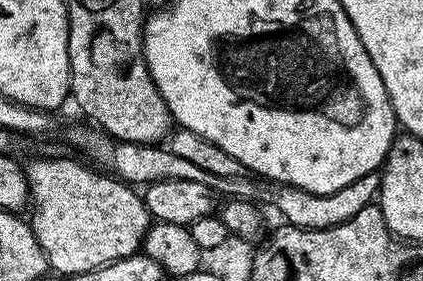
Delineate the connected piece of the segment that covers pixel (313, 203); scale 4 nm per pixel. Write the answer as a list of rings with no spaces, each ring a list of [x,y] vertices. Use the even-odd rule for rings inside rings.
[[[85,126],[89,127],[69,127],[66,129],[65,133],[69,137],[70,143],[83,150],[91,159],[89,160],[90,162],[94,164],[99,163],[97,165],[100,168],[112,173],[116,178],[130,185],[138,185],[137,183],[148,185],[159,181],[197,181],[216,194],[220,196],[225,195],[223,197],[247,199],[249,202],[262,204],[273,203],[280,208],[288,224],[293,227],[311,228],[317,231],[341,224],[343,221],[347,221],[353,217],[355,213],[359,213],[359,210],[370,206],[376,200],[381,189],[381,175],[378,170],[364,174],[359,180],[352,182],[351,185],[344,186],[343,189],[336,190],[335,193],[325,195],[312,194],[307,190],[301,190],[298,187],[287,186],[285,184],[273,184],[268,180],[262,180],[246,174],[240,175],[239,177],[220,177],[216,176],[215,173],[207,173],[207,169],[199,169],[199,165],[195,165],[192,161],[187,161],[185,158],[177,156],[176,153],[171,153],[168,146],[154,145],[152,143],[123,143],[114,139],[112,135],[105,134],[104,131],[98,129],[96,126]]]

